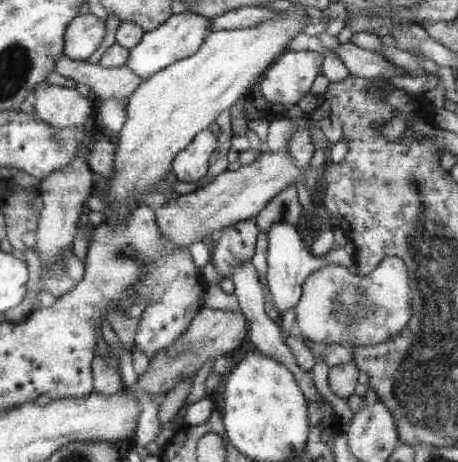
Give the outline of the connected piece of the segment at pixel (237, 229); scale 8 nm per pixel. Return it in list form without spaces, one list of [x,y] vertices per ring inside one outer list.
[[[252,217],[224,227],[218,234],[210,264],[216,267],[221,279],[227,279],[235,263],[249,261],[255,251],[258,229]]]

